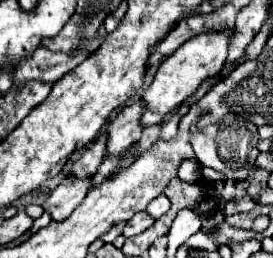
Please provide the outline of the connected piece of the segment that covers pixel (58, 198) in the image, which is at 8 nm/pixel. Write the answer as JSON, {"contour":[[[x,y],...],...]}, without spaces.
{"contour":[[[76,176],[64,178],[62,184],[44,202],[44,210],[50,212],[52,220],[64,220],[84,200],[90,184],[92,184],[92,176],[84,180]]]}

